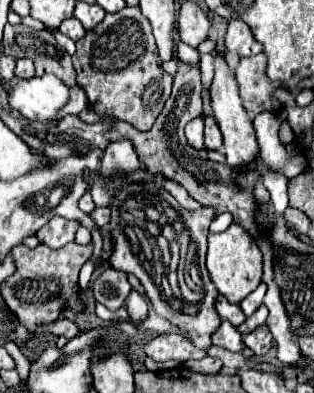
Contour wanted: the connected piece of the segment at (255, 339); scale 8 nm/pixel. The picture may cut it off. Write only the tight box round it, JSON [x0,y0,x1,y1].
[244,325,274,355]

